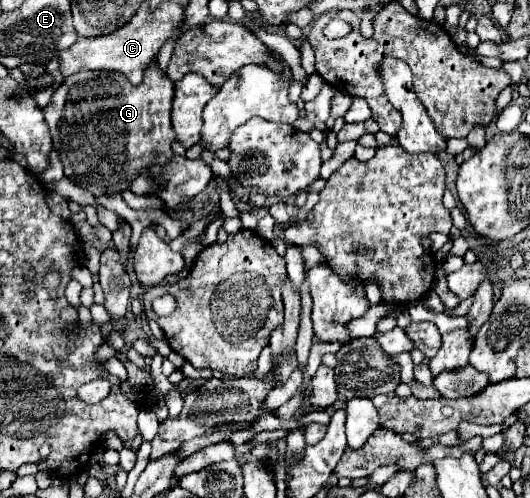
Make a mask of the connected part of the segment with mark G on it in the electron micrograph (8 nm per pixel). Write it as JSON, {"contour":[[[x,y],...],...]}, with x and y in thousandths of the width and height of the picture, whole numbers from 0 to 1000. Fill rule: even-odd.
{"contour":[[[298,129],[275,137],[272,161],[264,173],[249,173],[230,149],[177,141],[177,145],[147,145],[128,153],[109,181],[102,185],[98,201],[83,217],[83,241],[91,245],[102,301],[113,313],[121,333],[121,349],[143,369],[166,382],[177,394],[196,390],[226,390],[226,373],[242,378],[245,365],[279,341],[287,329],[309,333],[328,317],[325,285],[328,285],[328,257],[321,245],[321,221],[328,201],[328,169],[317,161],[313,149],[302,149]]]}

